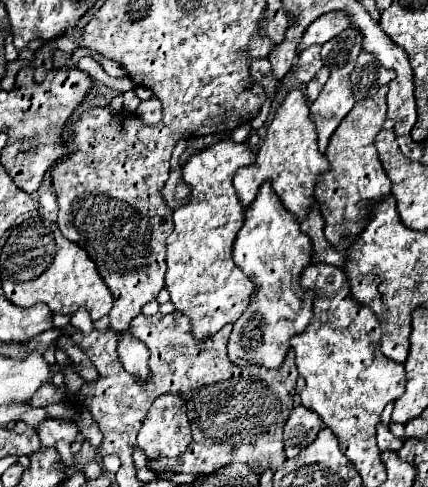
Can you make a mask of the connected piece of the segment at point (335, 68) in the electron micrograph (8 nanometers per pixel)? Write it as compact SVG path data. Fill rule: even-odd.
M350 26L348 30L344 30L336 38L332 38L332 42L326 42L322 46L322 58L324 58L324 64L330 68L330 78L328 78L326 86L322 88L320 96L310 104L310 116L312 116L312 120L318 128L318 148L320 148L322 154L326 150L328 138L332 136L332 132L338 128L342 118L354 106L354 94L352 94L352 88L350 88L350 72L356 64L360 50L362 50L362 34L360 34L360 30L356 30L356 26Z

